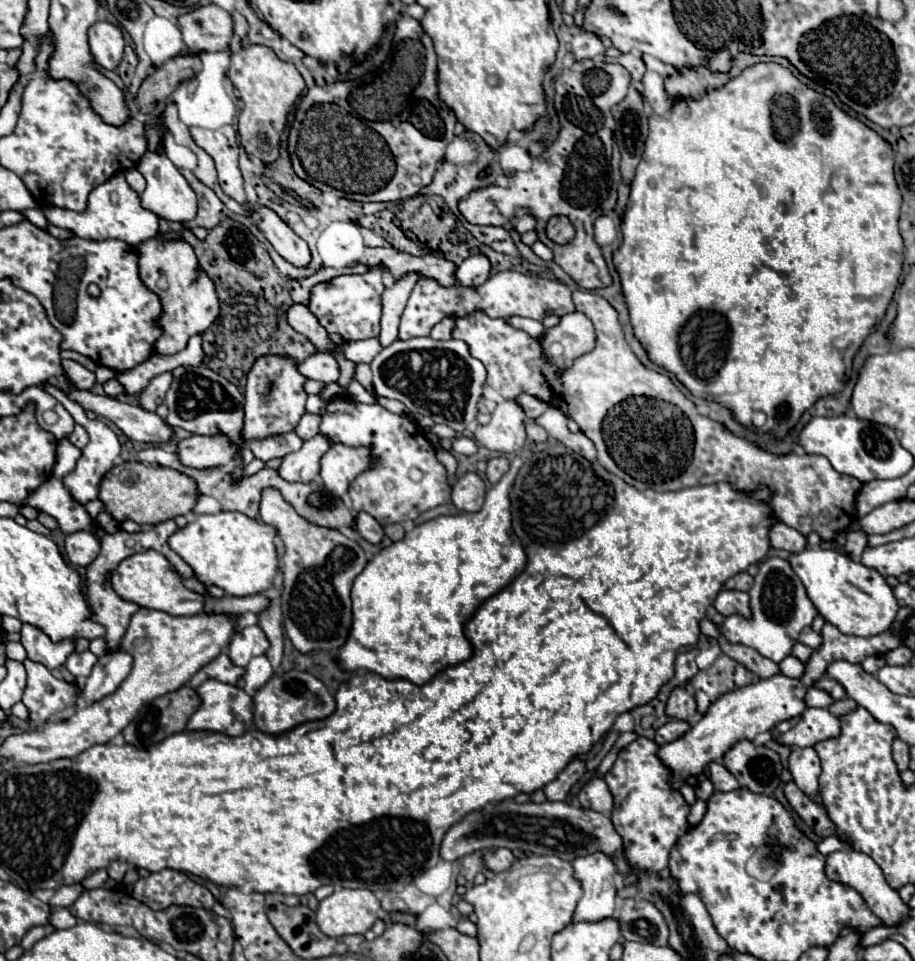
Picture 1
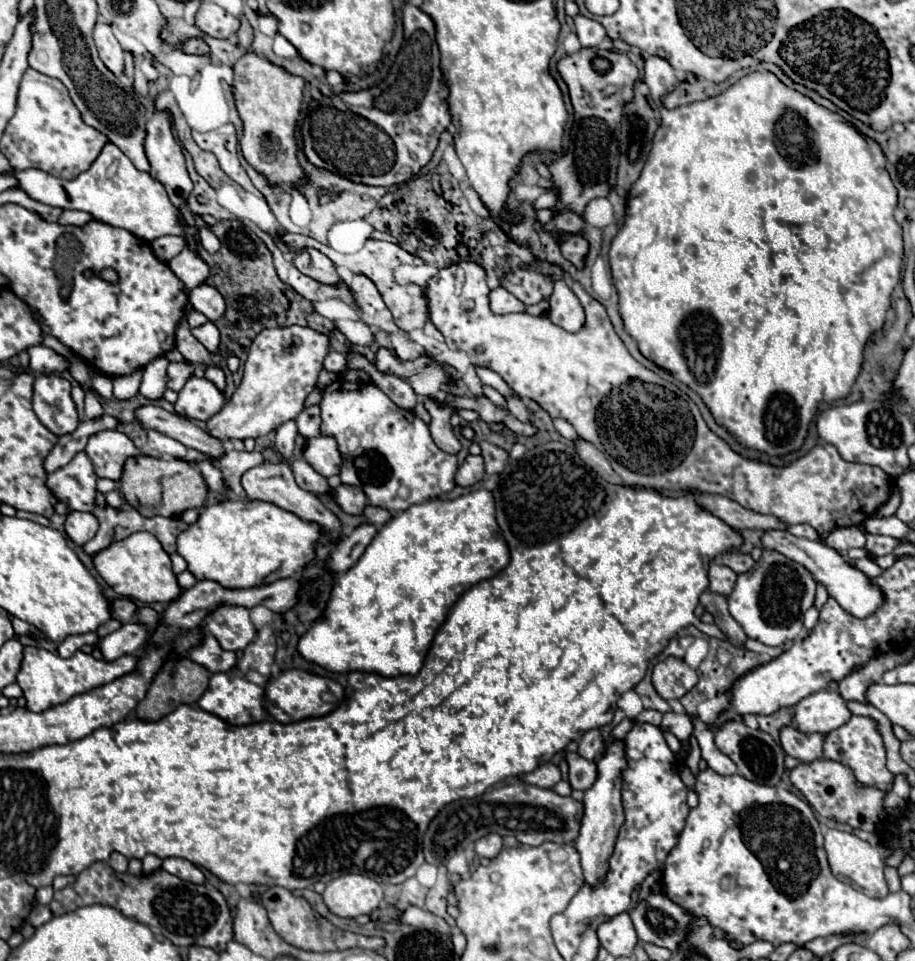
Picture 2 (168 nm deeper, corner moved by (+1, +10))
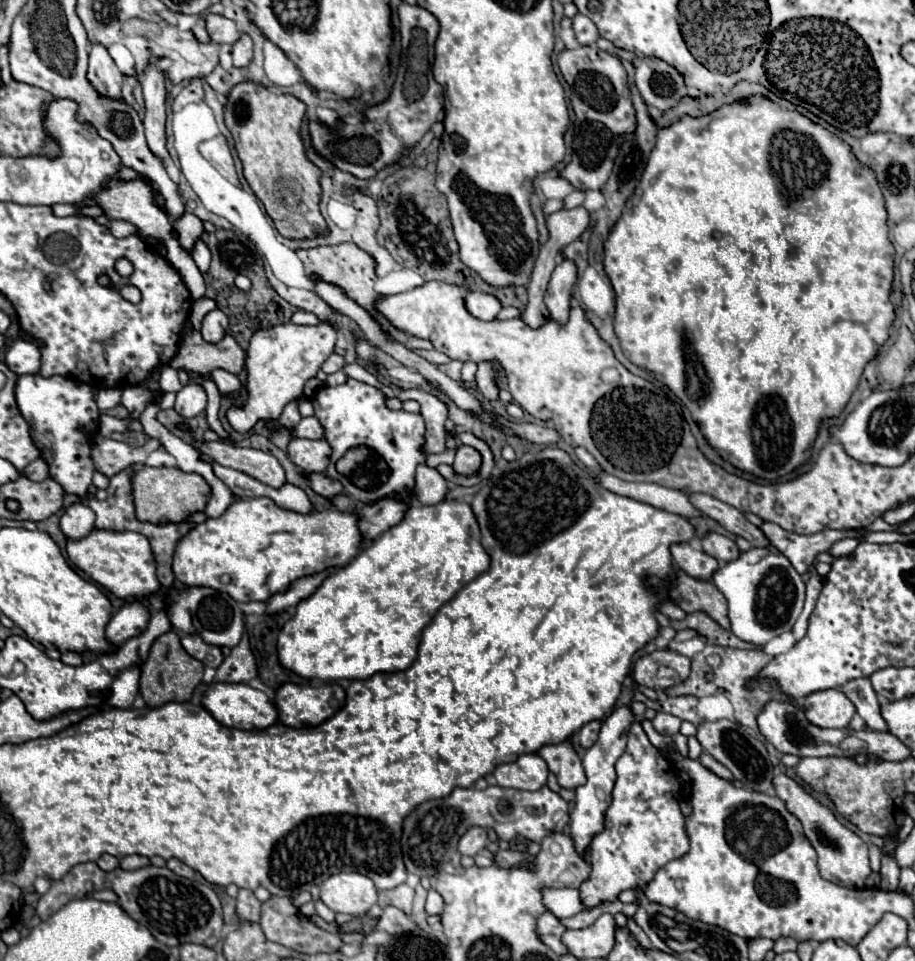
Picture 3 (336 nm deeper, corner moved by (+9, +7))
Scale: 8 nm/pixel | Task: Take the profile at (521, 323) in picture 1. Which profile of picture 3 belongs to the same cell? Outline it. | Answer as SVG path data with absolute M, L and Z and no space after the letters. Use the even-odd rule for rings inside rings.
M481 291L469 293L469 295L465 297L465 305L467 305L467 311L469 311L473 317L481 319L481 321L495 319L497 313L499 313L501 307L503 307L501 301L499 301L495 295L491 295L491 293L481 293Z

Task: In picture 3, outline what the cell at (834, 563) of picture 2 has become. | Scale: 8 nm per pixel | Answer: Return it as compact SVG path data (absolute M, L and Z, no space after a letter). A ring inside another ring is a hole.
M691 493L689 497L691 497L691 503L699 511L703 511L707 517L719 521L729 533L747 539L753 547L769 547L771 545L769 539L765 537L765 533L757 525L749 523L745 519L745 515L741 511L737 511L735 507L729 507L727 503L715 499L711 495L703 495L703 493Z

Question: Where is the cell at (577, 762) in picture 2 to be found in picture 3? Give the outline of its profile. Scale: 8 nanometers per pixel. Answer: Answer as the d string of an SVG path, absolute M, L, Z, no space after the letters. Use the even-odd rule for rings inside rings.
M571 741L559 745L545 745L541 747L539 755L547 761L549 771L557 775L557 781L563 789L577 789L585 783L585 771L579 755L571 747Z

